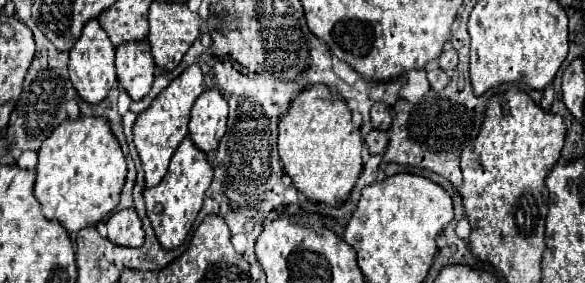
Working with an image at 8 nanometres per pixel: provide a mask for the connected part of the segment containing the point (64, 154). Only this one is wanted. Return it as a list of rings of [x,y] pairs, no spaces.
[[[79,116],[75,120],[61,122],[49,138],[43,140],[39,148],[39,164],[35,168],[35,198],[39,200],[45,218],[61,222],[67,232],[79,232],[85,226],[95,226],[103,216],[119,204],[119,194],[127,176],[127,162],[121,152],[121,146],[111,132],[111,124],[101,116]]]

